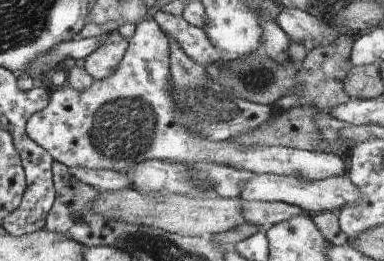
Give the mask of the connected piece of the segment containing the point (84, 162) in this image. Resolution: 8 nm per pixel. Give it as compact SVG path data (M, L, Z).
M155 20L140 21L135 34L129 39L127 52L114 74L105 79L95 79L91 88L77 91L75 87L58 87L51 94L46 108L33 114L26 125L28 136L52 155L54 161L67 167L110 169L125 172L132 165L148 159L162 159L186 164L198 161L226 163L253 173L293 176L317 181L339 177L348 172L348 163L336 152L307 151L290 147L240 147L231 140L211 141L195 135L175 122L175 100L171 95L171 51L166 32Z

